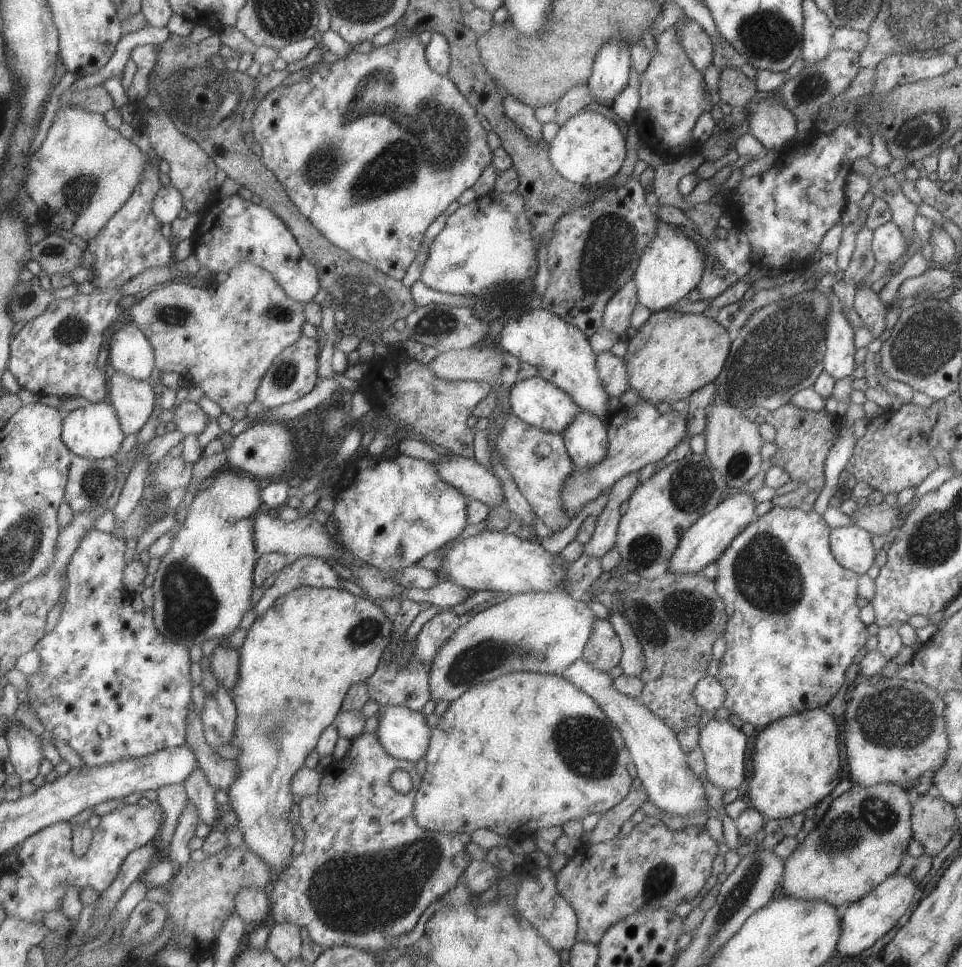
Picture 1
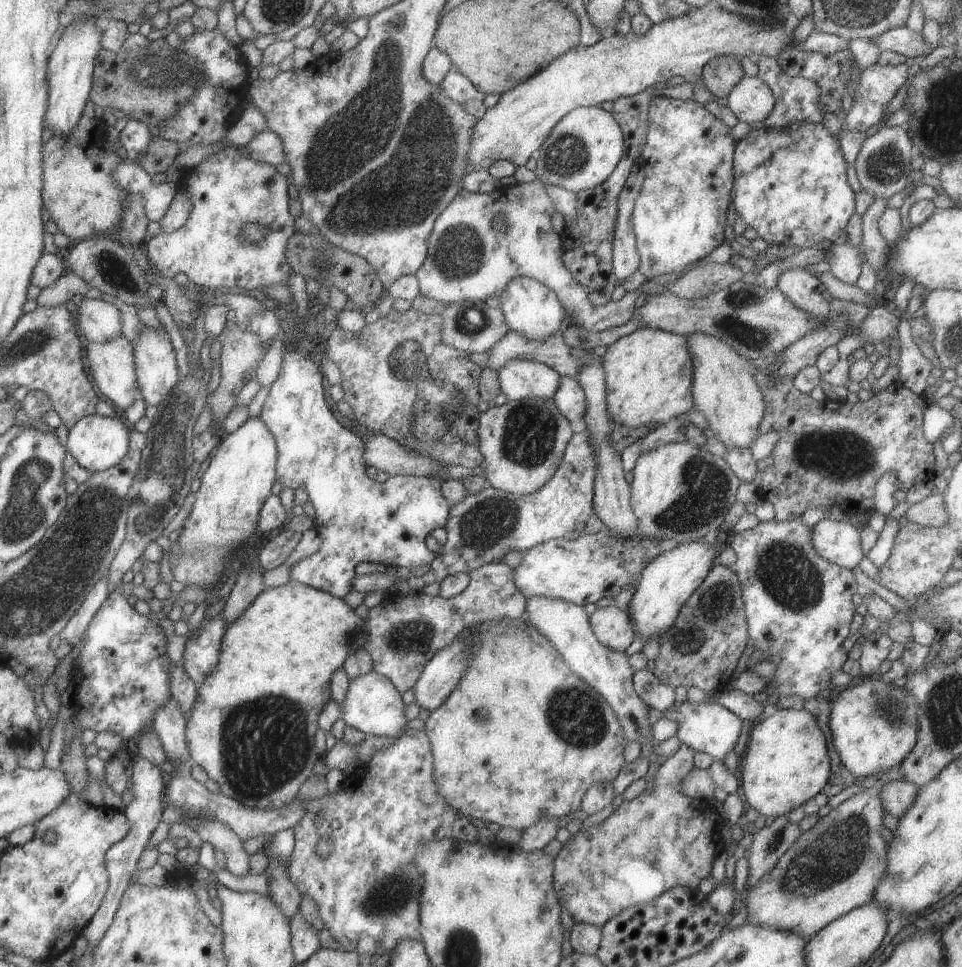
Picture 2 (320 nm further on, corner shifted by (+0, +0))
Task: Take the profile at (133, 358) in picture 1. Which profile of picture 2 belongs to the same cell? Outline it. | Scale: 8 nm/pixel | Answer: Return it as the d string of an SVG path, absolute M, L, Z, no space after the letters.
M85 298L79 306L71 307L79 334L83 335L89 342L101 343L113 340L121 336L121 320L119 305L111 303L110 300L103 302L101 299Z

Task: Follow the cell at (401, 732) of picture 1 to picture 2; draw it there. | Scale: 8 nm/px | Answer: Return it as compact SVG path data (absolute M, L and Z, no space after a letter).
M371 671L369 674L353 678L345 695L345 700L341 704L341 719L346 726L357 729L365 736L393 738L393 736L397 737L403 726L407 726L402 696L381 674Z

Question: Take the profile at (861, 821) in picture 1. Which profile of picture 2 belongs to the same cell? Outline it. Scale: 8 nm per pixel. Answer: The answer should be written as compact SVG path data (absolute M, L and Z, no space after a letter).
M863 788L858 794L849 796L847 800L841 802L838 806L829 810L825 816L818 818L817 822L813 824L812 828L805 830L802 834L793 842L792 846L789 846L788 850L779 858L779 861L765 873L761 878L753 885L746 894L746 899L743 901L747 911L746 922L748 925L766 926L778 931L791 931L793 934L808 939L813 936L818 930L821 930L824 926L827 926L829 922L847 914L850 910L860 907L865 903L869 903L872 900L873 889L875 885L881 880L883 873L885 872L885 866L887 866L887 842L883 842L881 837L881 829L883 828L882 818L884 814L884 808L881 800L877 796L877 792L872 792Z

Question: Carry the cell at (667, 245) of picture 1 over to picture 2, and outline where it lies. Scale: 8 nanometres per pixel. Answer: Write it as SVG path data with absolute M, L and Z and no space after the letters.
M654 97L647 110L647 122L646 142L641 149L643 183L633 202L630 221L639 256L638 272L648 281L702 260L724 241L726 211L734 182L732 157L736 143L730 129L694 100Z

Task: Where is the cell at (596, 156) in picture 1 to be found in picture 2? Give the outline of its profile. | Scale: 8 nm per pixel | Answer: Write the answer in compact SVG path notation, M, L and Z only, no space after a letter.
M580 107L565 114L536 151L536 178L545 184L561 186L577 193L602 184L615 169L623 155L622 131L610 111L600 107Z

